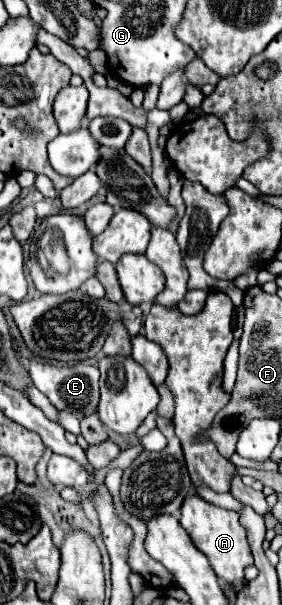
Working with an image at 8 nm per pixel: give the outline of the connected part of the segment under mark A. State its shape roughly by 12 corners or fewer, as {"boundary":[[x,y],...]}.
{"boundary":[[183,500],[179,522],[229,584],[253,564],[237,512]]}

